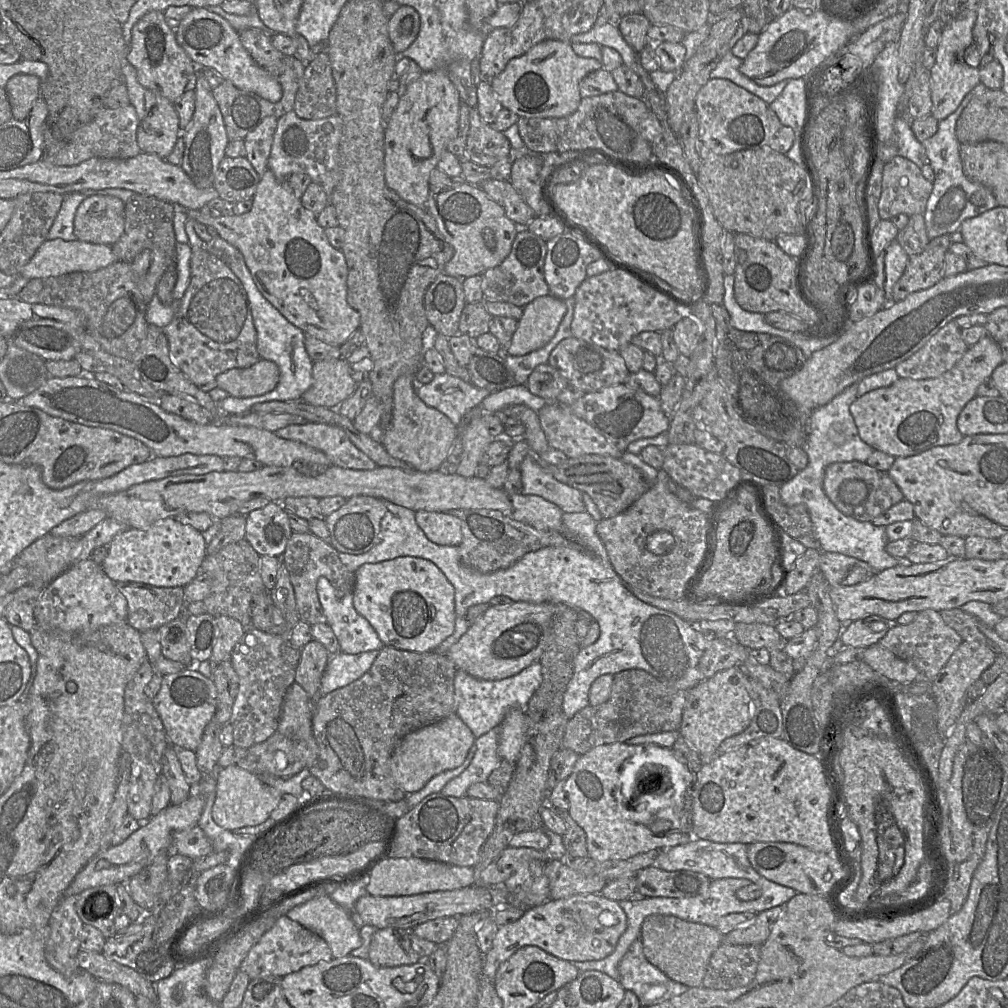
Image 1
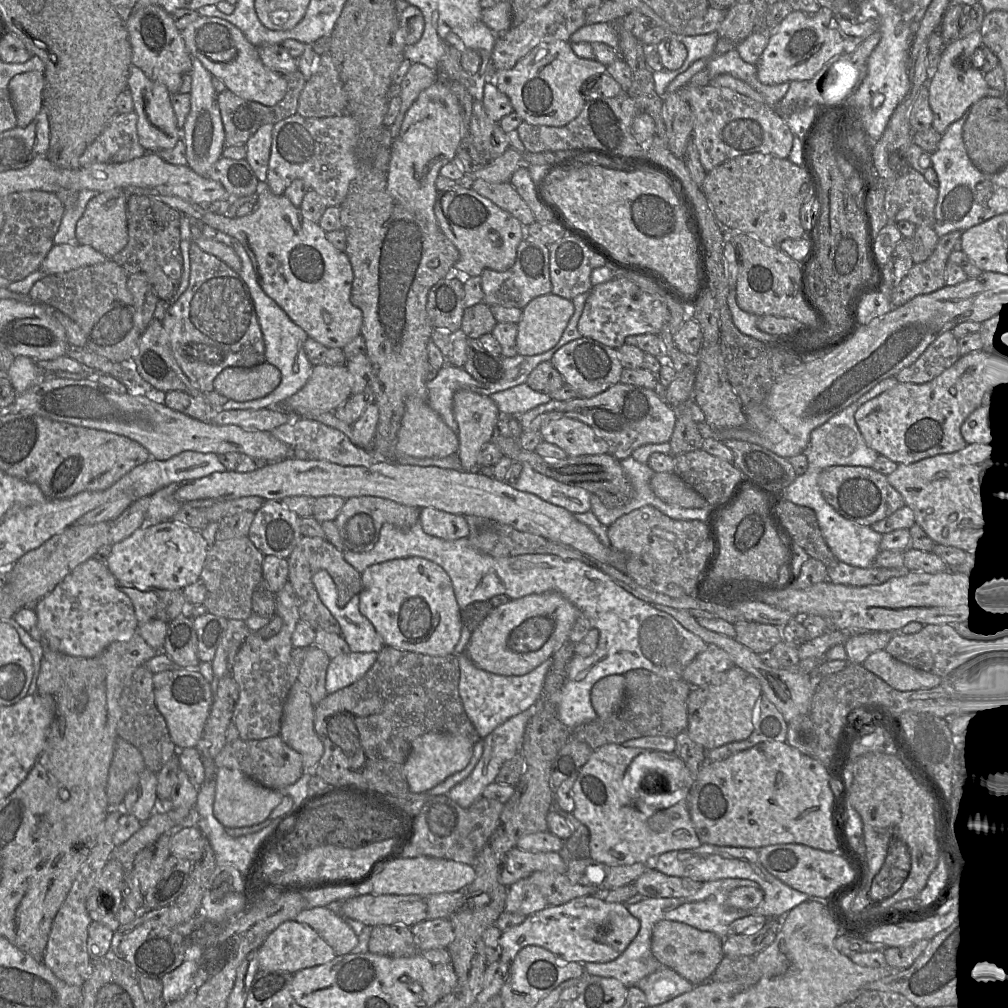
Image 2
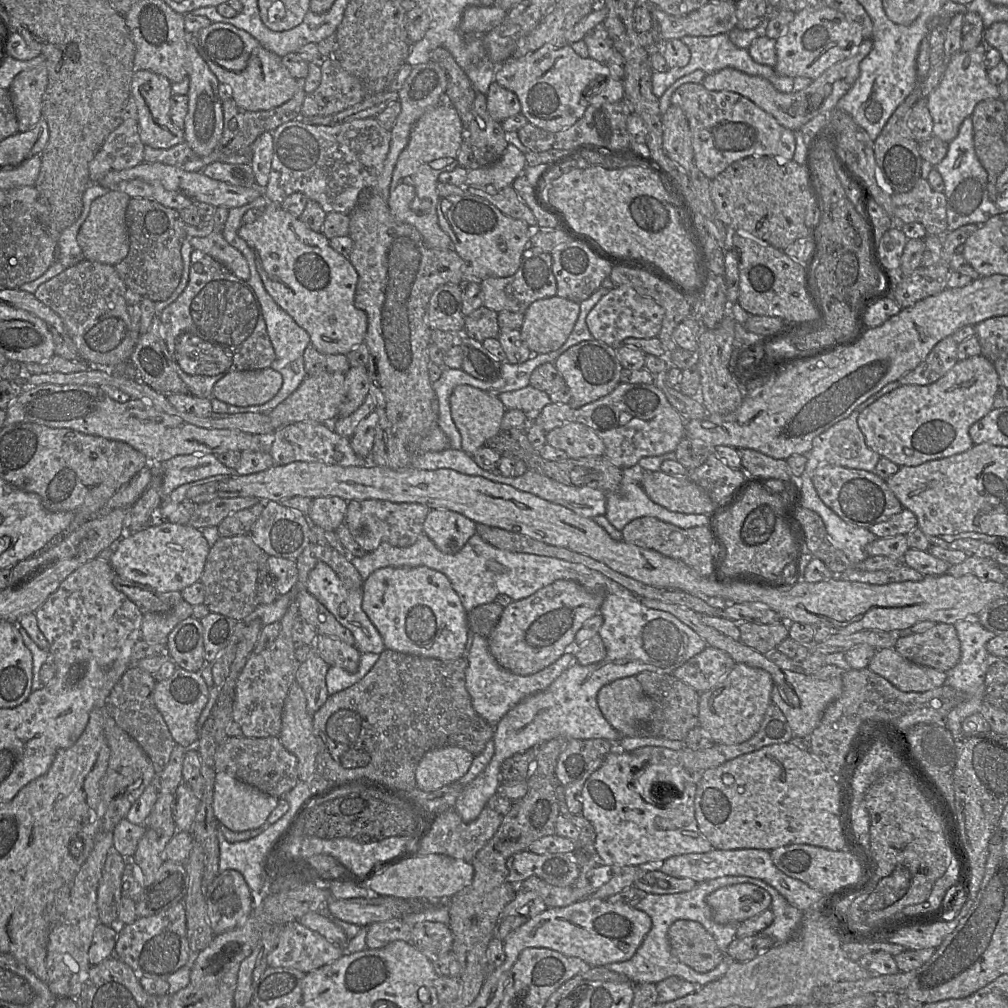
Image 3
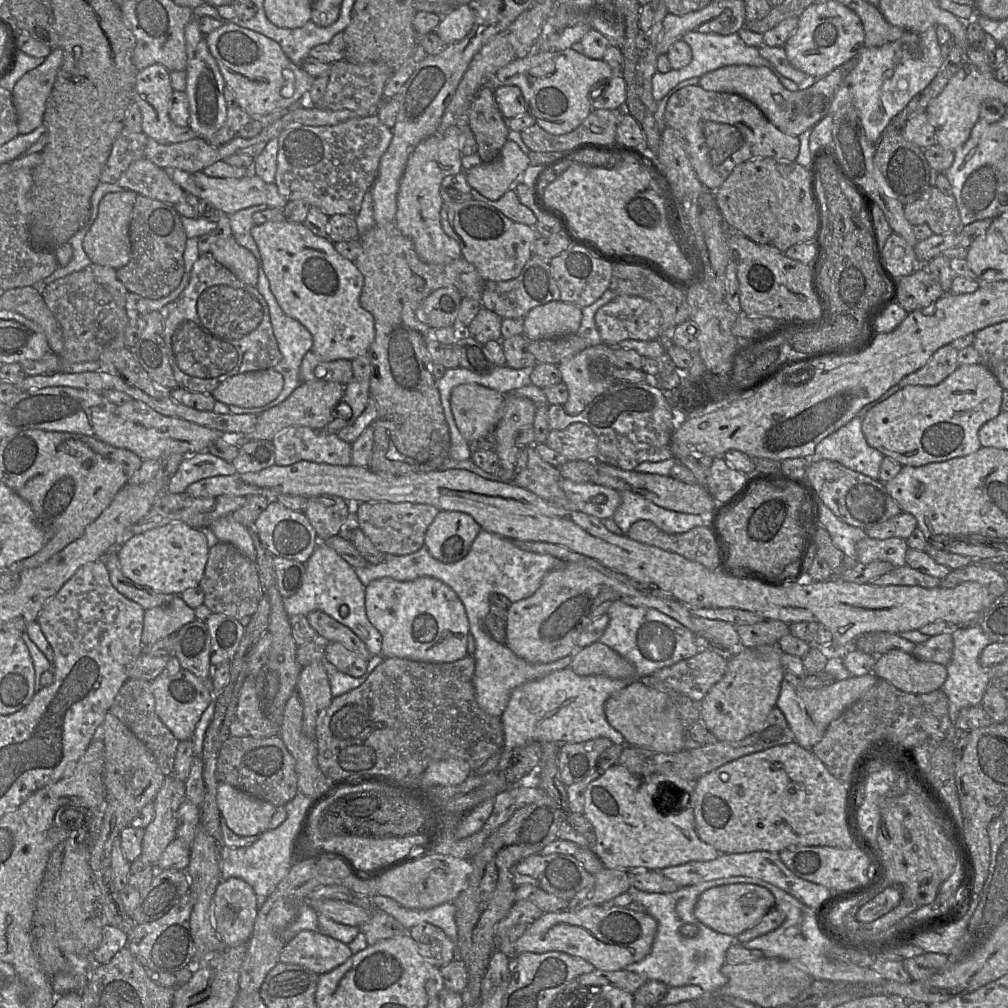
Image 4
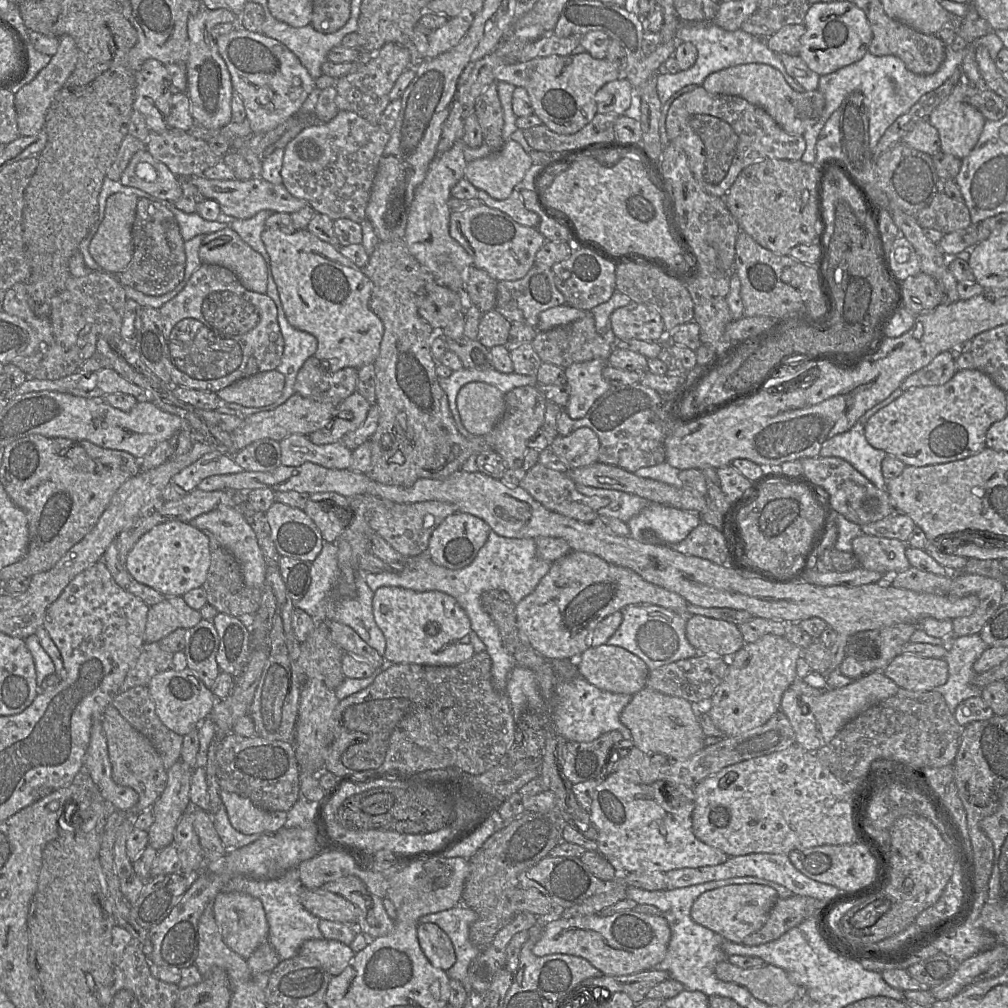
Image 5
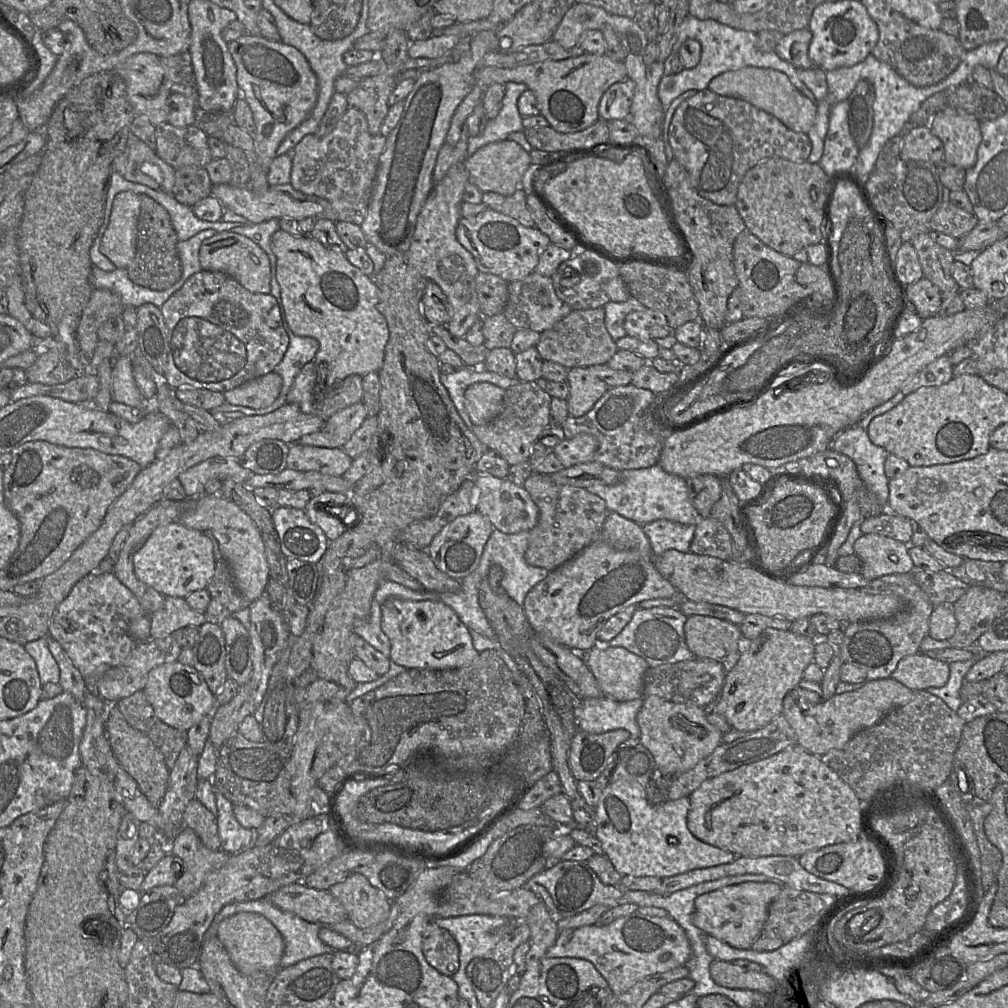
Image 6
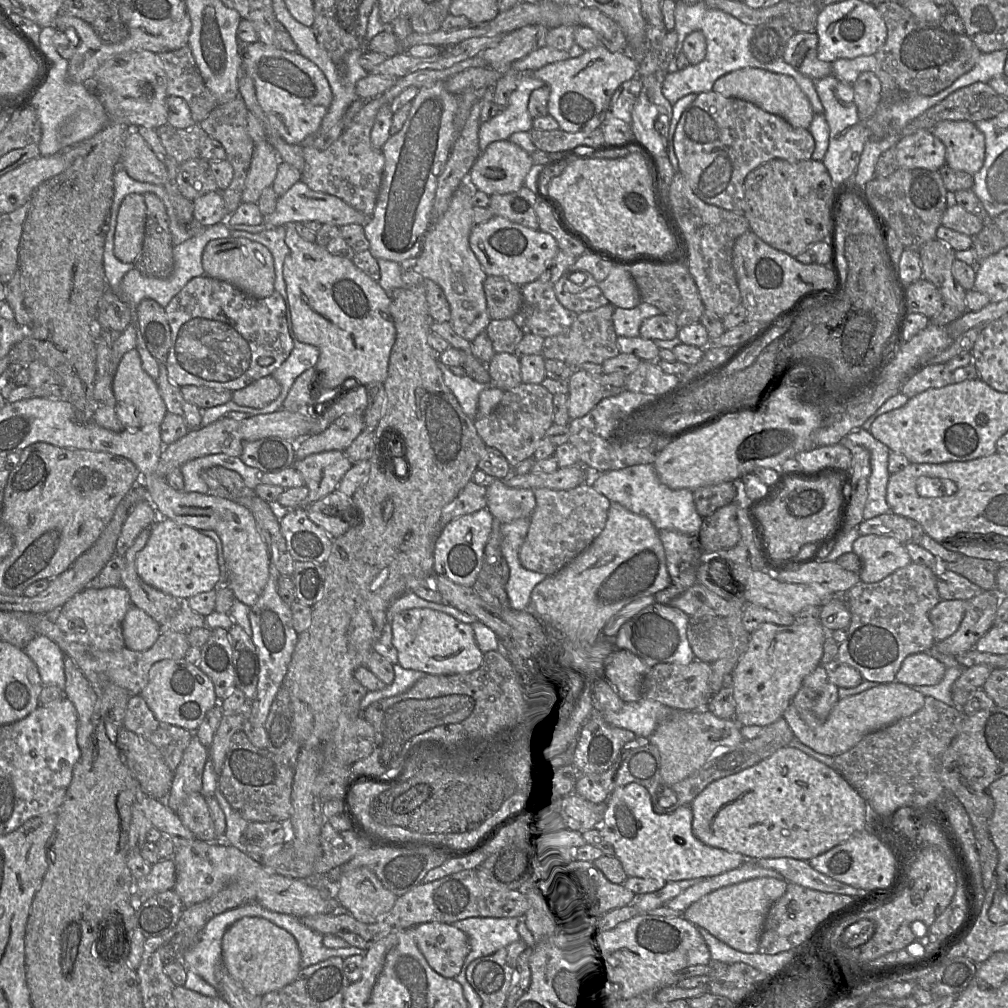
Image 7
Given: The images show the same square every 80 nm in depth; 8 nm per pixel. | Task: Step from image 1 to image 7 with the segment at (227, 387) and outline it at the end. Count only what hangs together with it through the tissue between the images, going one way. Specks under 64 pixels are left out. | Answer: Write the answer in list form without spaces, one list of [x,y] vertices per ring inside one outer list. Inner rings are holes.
[[[271,375],[260,378],[246,387],[232,392],[232,401],[239,406],[264,408],[281,392],[280,384]]]

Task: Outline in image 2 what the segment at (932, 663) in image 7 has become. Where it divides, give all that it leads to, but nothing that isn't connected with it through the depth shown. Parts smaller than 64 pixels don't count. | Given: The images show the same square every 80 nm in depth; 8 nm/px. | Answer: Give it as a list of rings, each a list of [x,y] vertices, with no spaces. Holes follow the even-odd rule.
[[[885,649],[870,654],[862,665],[902,692],[934,688],[943,682],[941,676],[904,663]]]

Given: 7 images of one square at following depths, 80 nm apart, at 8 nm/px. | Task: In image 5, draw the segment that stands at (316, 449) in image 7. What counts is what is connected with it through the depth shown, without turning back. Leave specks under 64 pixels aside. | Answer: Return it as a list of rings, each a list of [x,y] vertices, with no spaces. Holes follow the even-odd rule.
[[[354,392],[336,407],[329,423],[321,430],[308,435],[316,445],[341,442],[348,432],[356,430],[366,419],[371,404],[359,393]]]

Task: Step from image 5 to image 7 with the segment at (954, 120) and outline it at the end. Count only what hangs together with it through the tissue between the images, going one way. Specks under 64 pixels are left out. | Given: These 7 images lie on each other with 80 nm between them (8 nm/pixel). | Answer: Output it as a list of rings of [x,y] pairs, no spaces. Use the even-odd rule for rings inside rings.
[[[945,120],[931,132],[944,144],[949,167],[971,176],[981,169],[985,159],[984,135],[973,122]]]

